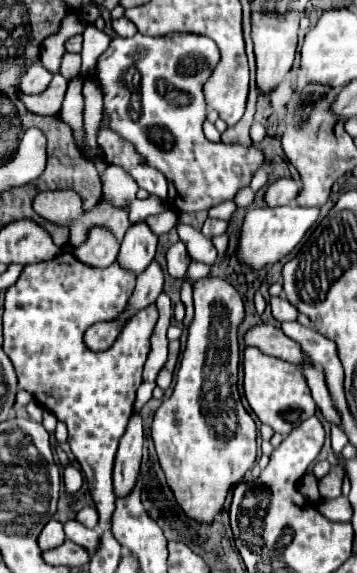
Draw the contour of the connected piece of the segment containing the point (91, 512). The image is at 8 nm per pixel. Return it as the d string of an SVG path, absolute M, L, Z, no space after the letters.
M86 506L86 508L82 508L82 510L76 514L76 520L78 520L80 524L84 524L86 528L96 528L96 524L98 524L98 512L96 512L94 506Z

